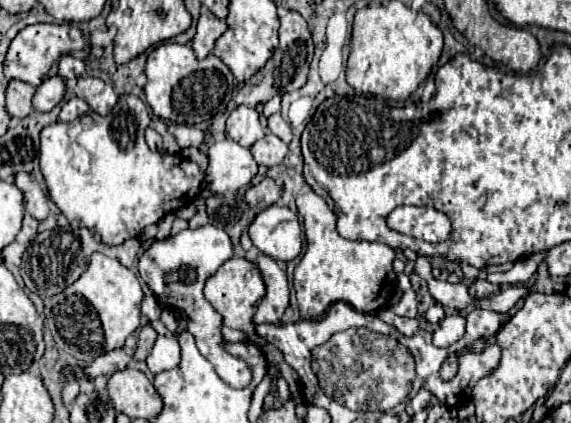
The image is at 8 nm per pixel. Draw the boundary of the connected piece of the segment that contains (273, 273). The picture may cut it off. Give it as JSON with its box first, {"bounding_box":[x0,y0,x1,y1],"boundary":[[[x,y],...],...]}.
{"bounding_box":[253,254,290,324],"boundary":[[[259,254],[255,260],[261,278],[265,282],[267,288],[267,296],[263,298],[263,302],[259,304],[253,322],[255,324],[263,324],[263,322],[279,322],[285,308],[289,306],[290,291],[285,270],[279,262],[275,262],[271,256]]]}

